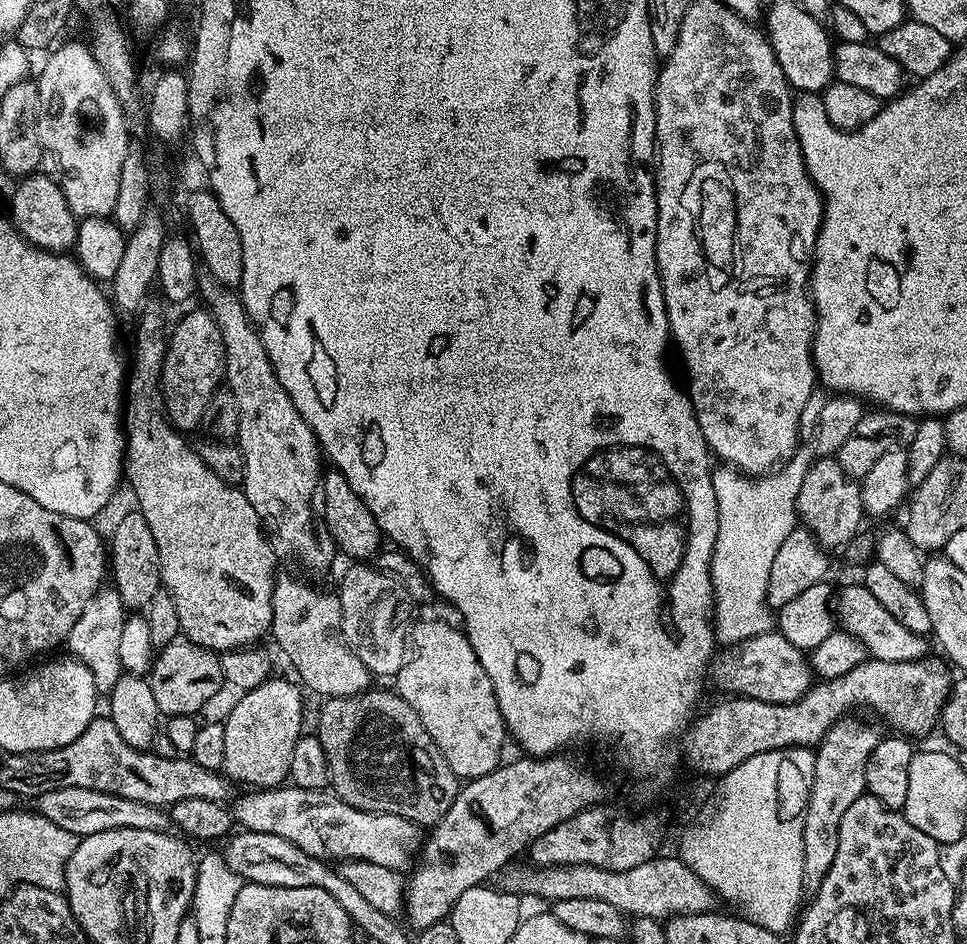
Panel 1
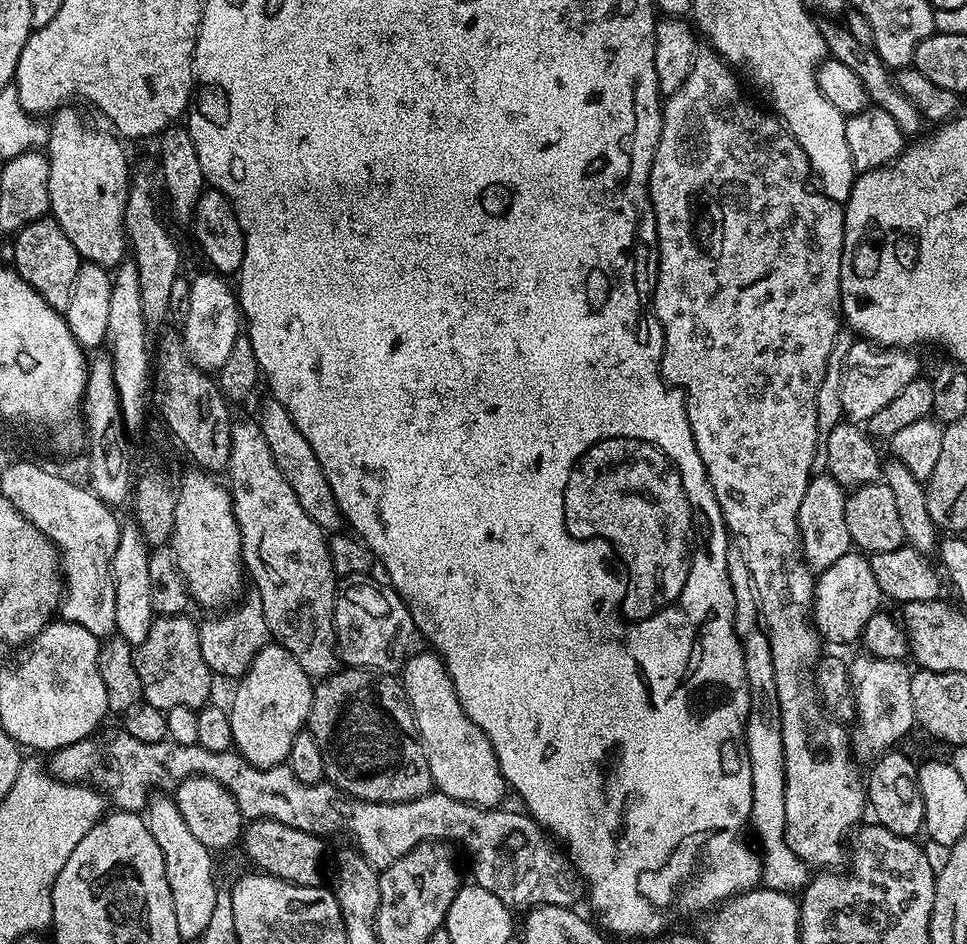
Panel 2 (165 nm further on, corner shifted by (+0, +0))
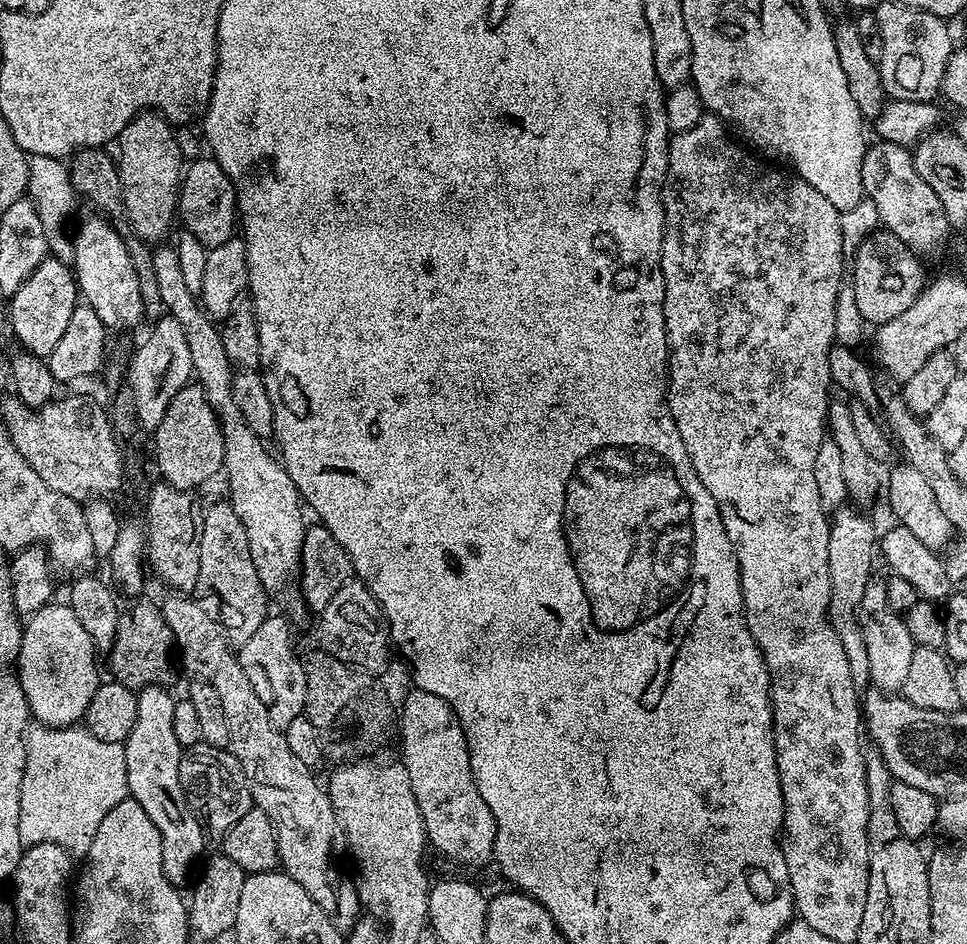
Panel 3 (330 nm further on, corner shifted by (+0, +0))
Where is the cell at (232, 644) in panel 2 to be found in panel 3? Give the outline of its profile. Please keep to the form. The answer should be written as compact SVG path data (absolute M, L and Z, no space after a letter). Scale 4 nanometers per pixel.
M231 504L207 505L204 508L204 525L200 528L200 549L198 550L198 586L194 593L195 599L218 622L220 627L228 633L233 641L242 642L262 626L262 622L270 614L268 608L269 593L265 591L258 578L258 570L254 566L254 559L250 554L250 539L246 536L246 526L235 514Z

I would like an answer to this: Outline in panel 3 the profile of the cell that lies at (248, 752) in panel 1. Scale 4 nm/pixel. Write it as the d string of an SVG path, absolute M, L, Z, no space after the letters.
M269 614L239 645L238 655L240 665L250 678L250 686L254 686L254 694L262 698L262 706L266 706L266 714L270 714L270 722L283 730L294 722L294 718L304 715L304 703L306 702L306 674L304 673L304 661L298 655L296 648L292 645L292 632L282 617Z

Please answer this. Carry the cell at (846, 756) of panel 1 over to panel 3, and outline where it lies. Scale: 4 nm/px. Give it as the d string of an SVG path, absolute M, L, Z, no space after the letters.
M879 578L869 580L862 594L862 602L858 602L856 621L862 630L862 638L866 642L866 655L870 662L869 681L882 692L899 693L906 682L910 658L918 645L910 638L910 630L905 617L895 612L890 606L888 585L883 579L881 581Z

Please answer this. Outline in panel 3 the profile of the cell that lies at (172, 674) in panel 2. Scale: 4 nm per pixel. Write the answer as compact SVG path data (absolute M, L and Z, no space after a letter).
M141 599L139 602L141 604L136 604L133 606L132 609L121 611L120 613L120 621L118 622L118 634L114 638L114 646L112 647L110 655L107 657L108 664L110 667L112 667L112 674L110 674L111 679L113 681L116 681L120 683L122 686L126 686L128 688L131 688L133 690L139 690L142 688L150 688L153 686L168 686L171 685L172 680L172 660L174 664L174 641L172 639L172 631L170 630L170 626L166 624L166 618L164 617L163 611L159 607L156 608L154 605L151 604L150 601Z

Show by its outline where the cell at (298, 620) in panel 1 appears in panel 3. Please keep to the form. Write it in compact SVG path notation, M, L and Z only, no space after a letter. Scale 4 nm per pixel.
M160 246L153 251L152 273L154 274L154 282L158 286L158 295L164 303L165 313L178 318L182 331L186 333L186 343L190 345L190 362L195 379L198 381L200 389L206 394L206 402L210 402L210 406L220 417L220 429L224 435L222 472L223 475L228 475L230 490L228 502L238 518L241 519L242 524L246 526L246 536L250 539L250 554L254 559L254 566L258 570L259 581L262 582L265 591L280 590L287 584L290 576L295 577L300 571L301 550L308 529L306 523L304 524L302 514L304 506L300 499L300 491L297 490L283 463L273 453L272 457L264 449L265 441L256 436L254 430L250 430L250 426L246 426L246 418L242 418L242 410L238 410L238 406L234 406L234 390L232 389L234 365L230 362L230 358L226 358L226 350L222 350L219 327L214 323L212 317L204 311L199 299L190 294L190 290L187 289L175 247Z

